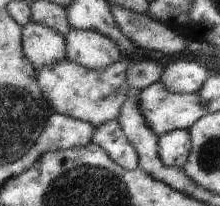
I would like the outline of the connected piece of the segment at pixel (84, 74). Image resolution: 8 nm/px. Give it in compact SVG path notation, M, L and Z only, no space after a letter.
M122 55L115 64L107 66L107 68L89 70L89 68L65 58L50 66L39 68L37 84L54 112L83 120L97 128L109 120L116 120L119 116L119 110L129 96L127 68L131 68L131 63L132 60L129 56Z

